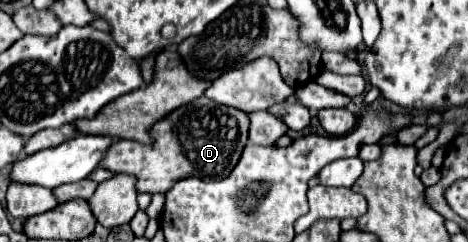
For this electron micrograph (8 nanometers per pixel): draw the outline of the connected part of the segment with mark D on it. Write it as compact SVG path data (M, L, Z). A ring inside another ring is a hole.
M205 96L193 100L167 114L151 128L155 144L145 146L135 140L117 140L101 166L115 174L131 174L137 178L137 190L147 194L165 194L181 178L197 176L205 182L223 180L233 172L241 158L241 150L249 136L249 114L231 106L217 104Z

